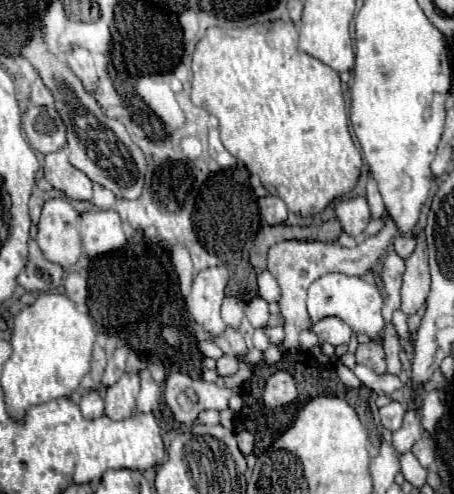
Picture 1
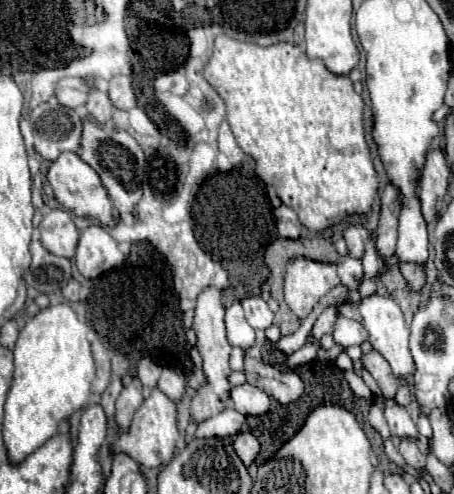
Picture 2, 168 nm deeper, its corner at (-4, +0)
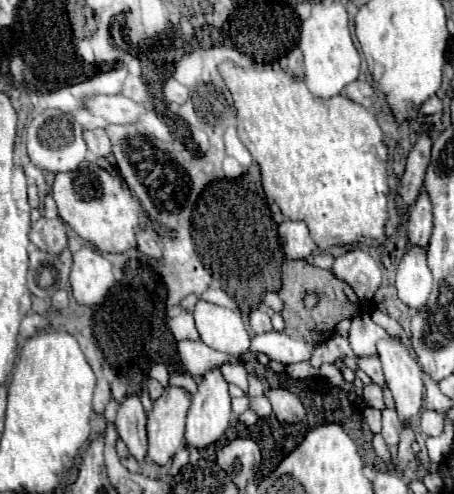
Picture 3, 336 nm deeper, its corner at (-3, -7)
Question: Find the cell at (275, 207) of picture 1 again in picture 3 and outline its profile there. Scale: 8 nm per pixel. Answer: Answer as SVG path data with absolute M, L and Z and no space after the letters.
M282 221L278 227L280 245L288 259L308 259L316 253L316 243L304 221Z

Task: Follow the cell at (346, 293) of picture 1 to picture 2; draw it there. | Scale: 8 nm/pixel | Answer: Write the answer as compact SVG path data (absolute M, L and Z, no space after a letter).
M371 294L371 296L363 296L359 302L341 302L335 304L337 314L347 316L351 320L357 320L359 324L365 326L367 334L369 334L369 342L371 346L383 354L383 358L391 364L391 370L397 378L409 378L415 372L415 364L409 352L409 326L399 310L399 306L395 304L395 300L391 296L379 296L379 294Z

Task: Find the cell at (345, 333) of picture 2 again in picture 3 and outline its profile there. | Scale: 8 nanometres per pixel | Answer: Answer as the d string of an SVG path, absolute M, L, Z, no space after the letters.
M362 311L360 315L356 315L352 319L348 341L350 341L352 351L354 351L356 357L378 355L376 343L380 339L386 339L386 337L388 337L388 333L370 319L370 313L368 311Z

